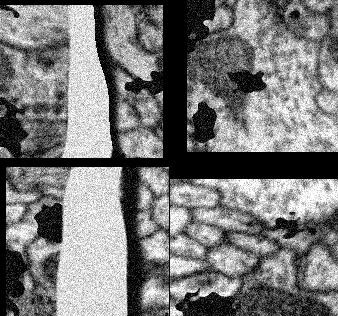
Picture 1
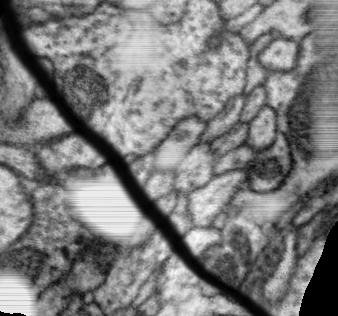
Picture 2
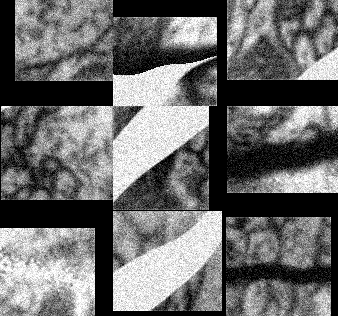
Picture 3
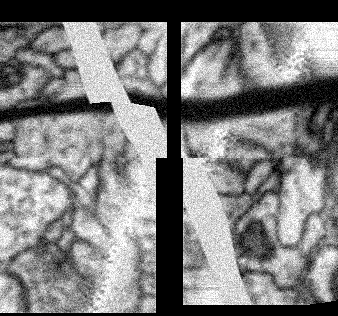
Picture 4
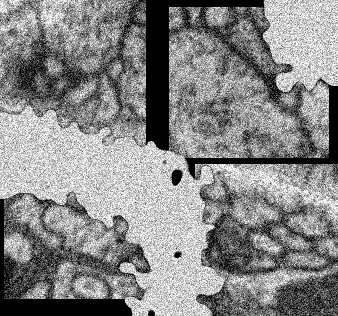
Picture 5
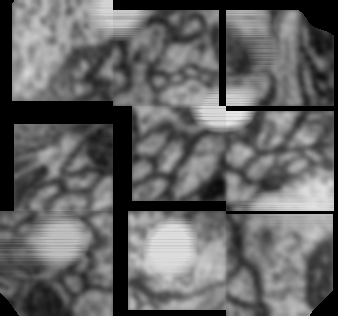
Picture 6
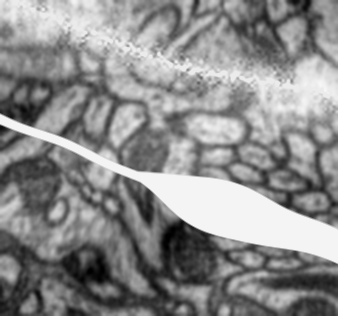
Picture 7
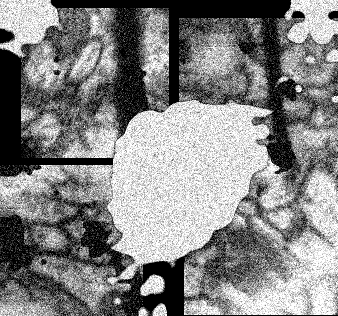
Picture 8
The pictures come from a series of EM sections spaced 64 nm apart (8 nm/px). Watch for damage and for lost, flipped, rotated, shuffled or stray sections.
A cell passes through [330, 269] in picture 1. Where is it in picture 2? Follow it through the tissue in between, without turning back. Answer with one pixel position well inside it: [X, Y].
[281, 55]

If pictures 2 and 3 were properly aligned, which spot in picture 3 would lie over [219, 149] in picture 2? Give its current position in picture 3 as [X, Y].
[334, 6]

